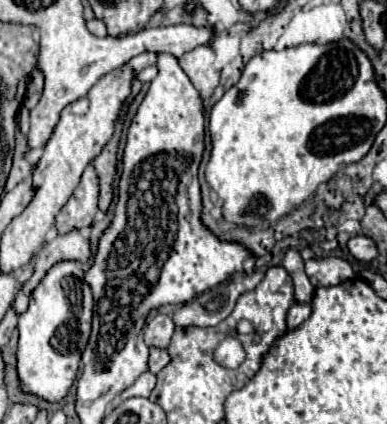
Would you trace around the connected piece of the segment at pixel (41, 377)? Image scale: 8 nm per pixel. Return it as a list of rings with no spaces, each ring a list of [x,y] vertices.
[[[57,263],[31,293],[29,309],[19,317],[17,377],[23,393],[37,395],[49,403],[59,403],[69,393],[91,333],[91,321],[93,295],[91,287],[83,285],[81,263]]]

